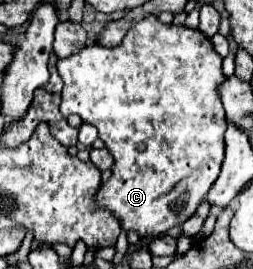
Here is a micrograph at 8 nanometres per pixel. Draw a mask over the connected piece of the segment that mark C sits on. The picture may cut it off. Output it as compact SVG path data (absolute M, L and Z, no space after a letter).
M148 16L148 18L140 20L140 22L136 22L128 30L128 34L124 36L122 44L118 44L114 48L92 44L92 46L86 46L84 50L72 54L72 58L58 60L58 72L60 72L60 76L64 80L60 114L64 114L64 118L68 118L70 114L78 114L84 122L96 126L100 138L104 140L106 148L114 156L112 178L106 184L102 184L100 194L96 196L98 204L108 208L110 212L114 212L114 216L120 220L124 230L136 230L142 238L160 236L166 230L170 230L172 226L180 226L184 220L188 220L196 212L198 204L206 198L210 186L216 182L216 178L220 174L222 160L224 160L224 130L226 130L228 124L226 124L226 116L224 116L226 112L224 112L220 96L218 96L218 86L226 78L222 74L222 58L212 48L212 42L200 30L192 30L192 28L186 28L186 26L174 26L174 24L162 24L156 16Z

